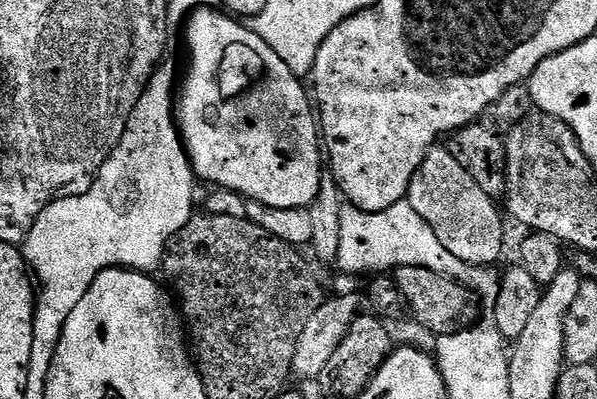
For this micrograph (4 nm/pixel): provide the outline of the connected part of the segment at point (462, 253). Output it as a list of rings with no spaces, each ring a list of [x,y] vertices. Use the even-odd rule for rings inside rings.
[[[435,148],[426,153],[422,167],[414,173],[410,181],[408,201],[413,210],[428,224],[428,228],[436,232],[436,240],[440,240],[440,244],[444,244],[444,248],[448,248],[448,252],[452,252],[456,260],[467,262],[470,266],[493,267],[494,261],[501,256],[503,211],[500,206],[498,211],[498,206],[494,203],[497,201],[486,194],[480,184],[476,184],[476,180],[472,180],[472,176],[468,176],[464,168],[460,168],[460,164],[456,164],[456,156],[452,156],[449,149]]]

